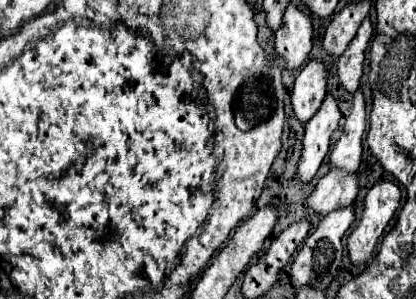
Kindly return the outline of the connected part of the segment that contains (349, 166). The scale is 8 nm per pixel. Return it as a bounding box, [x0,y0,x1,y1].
[330,90,366,172]

